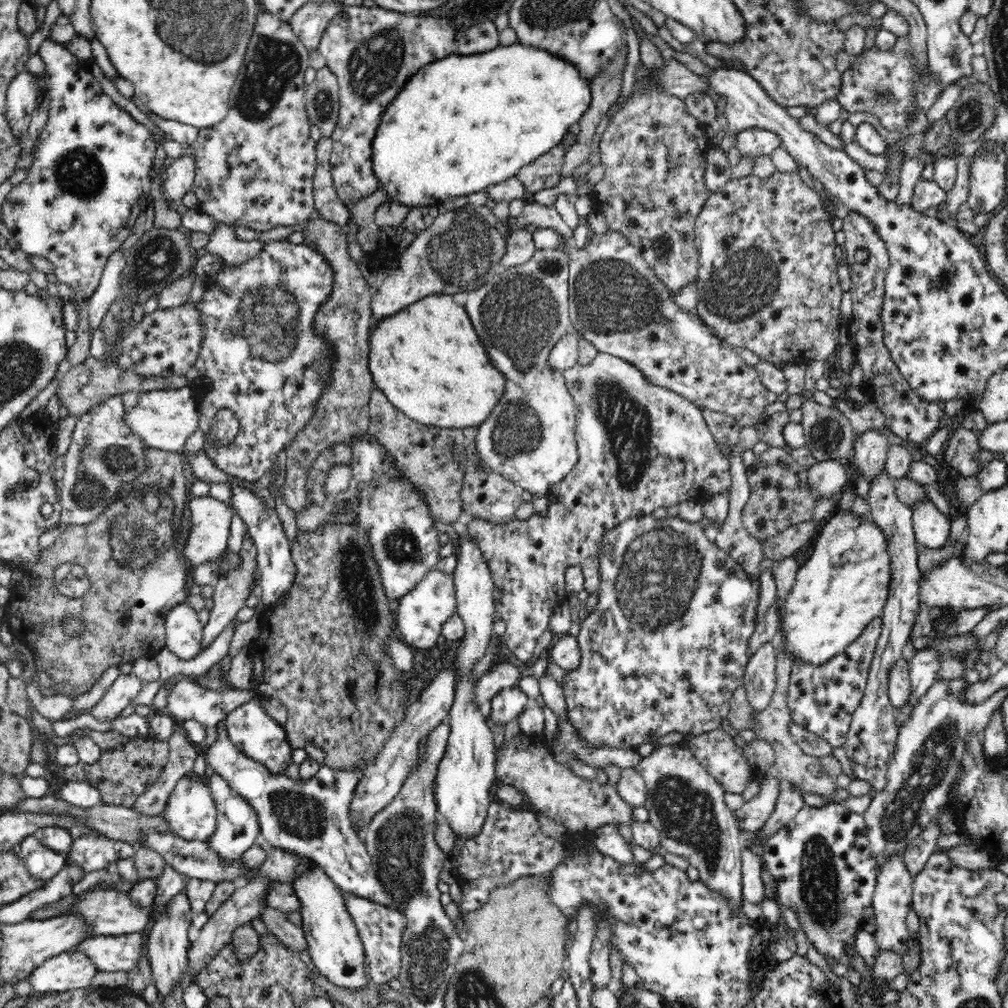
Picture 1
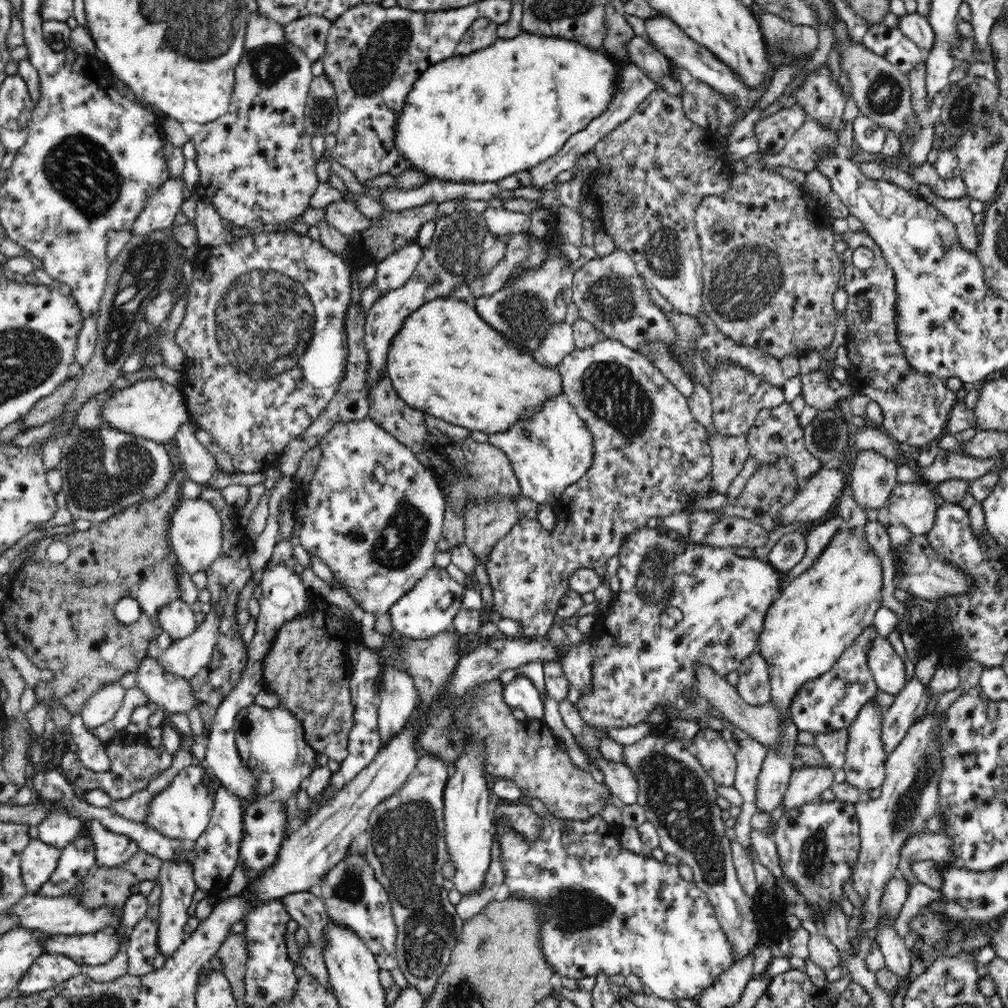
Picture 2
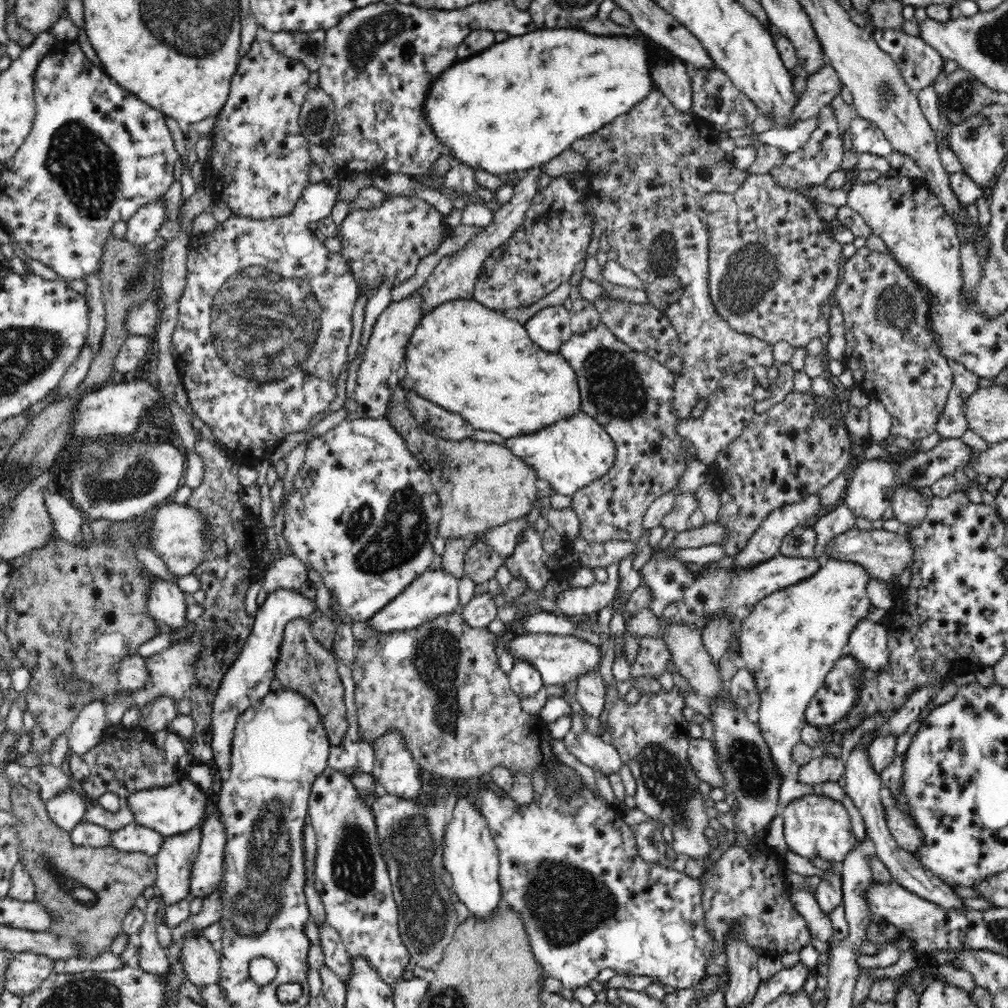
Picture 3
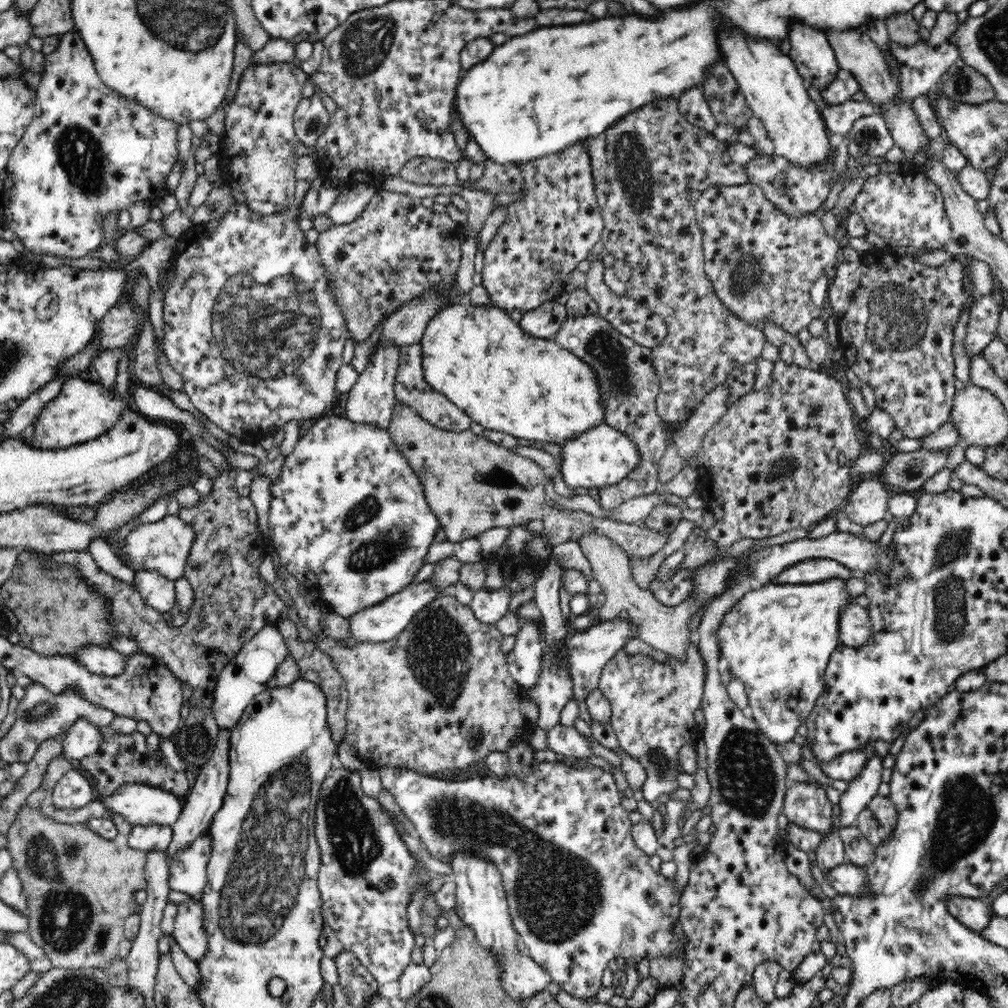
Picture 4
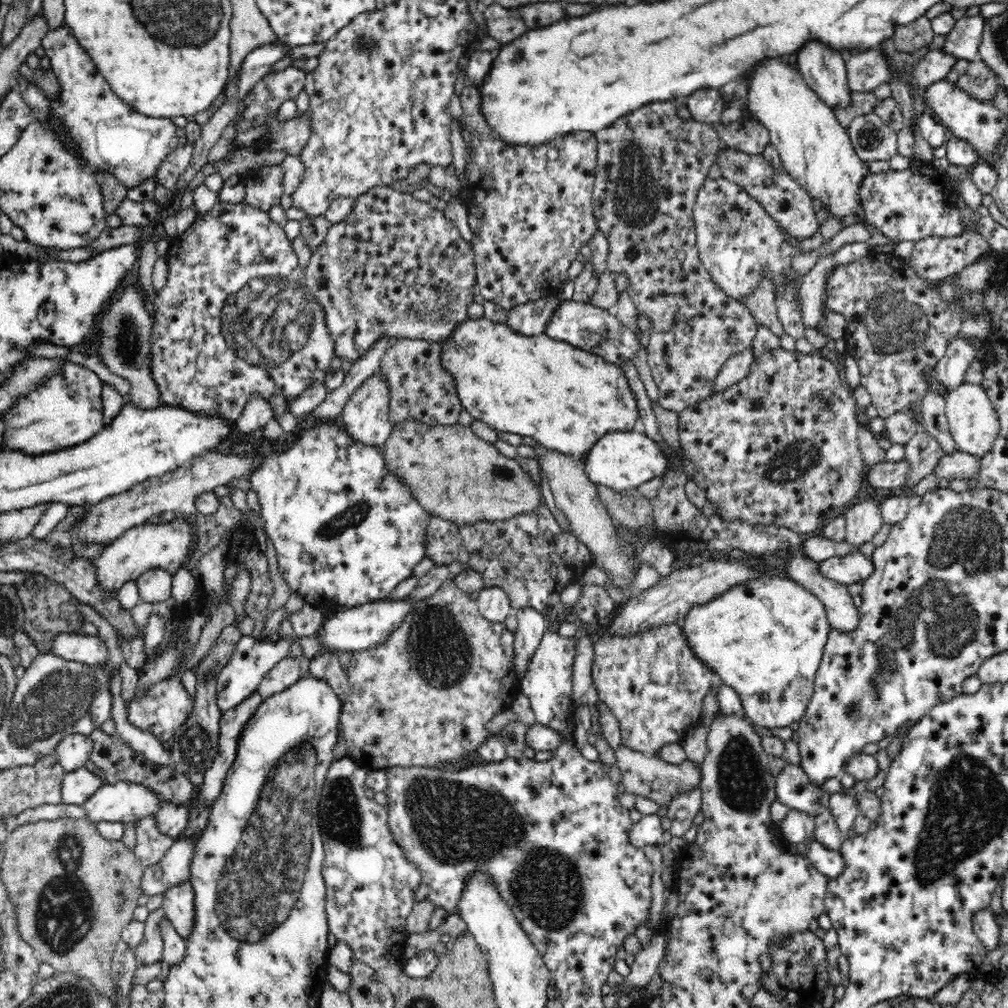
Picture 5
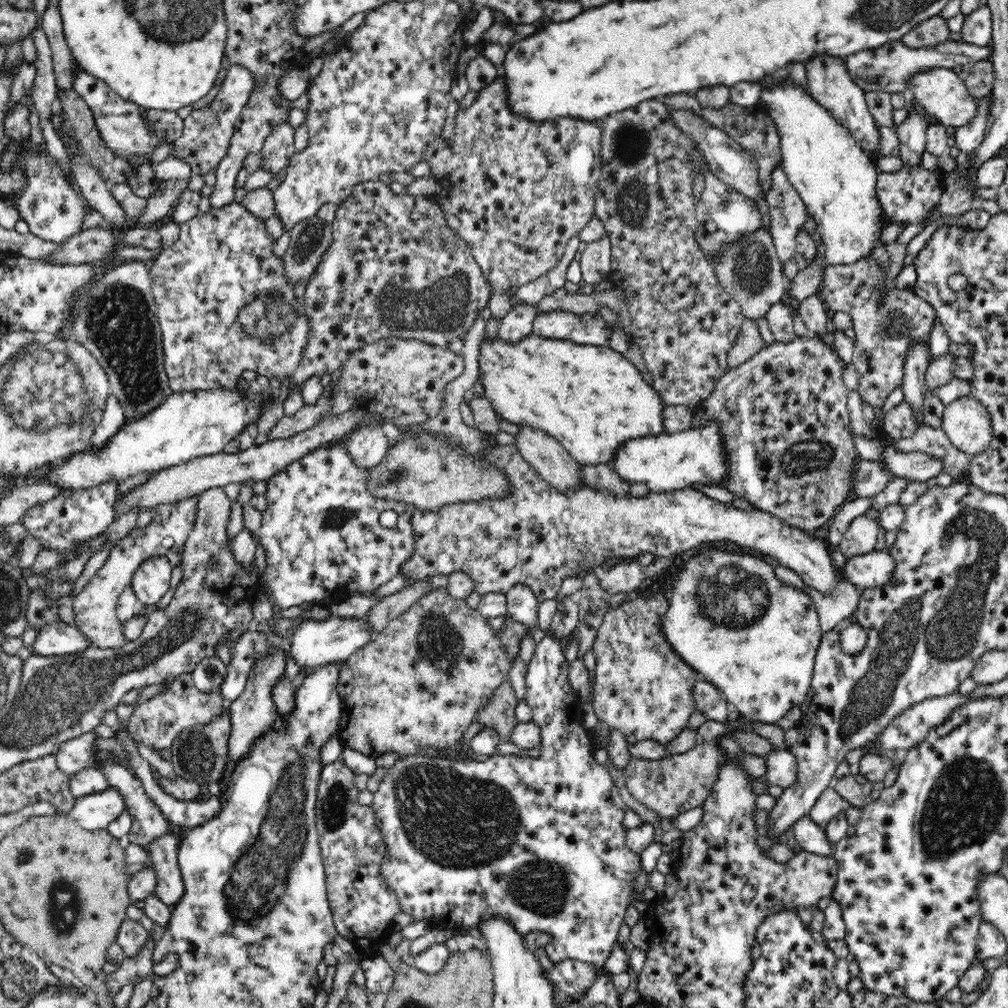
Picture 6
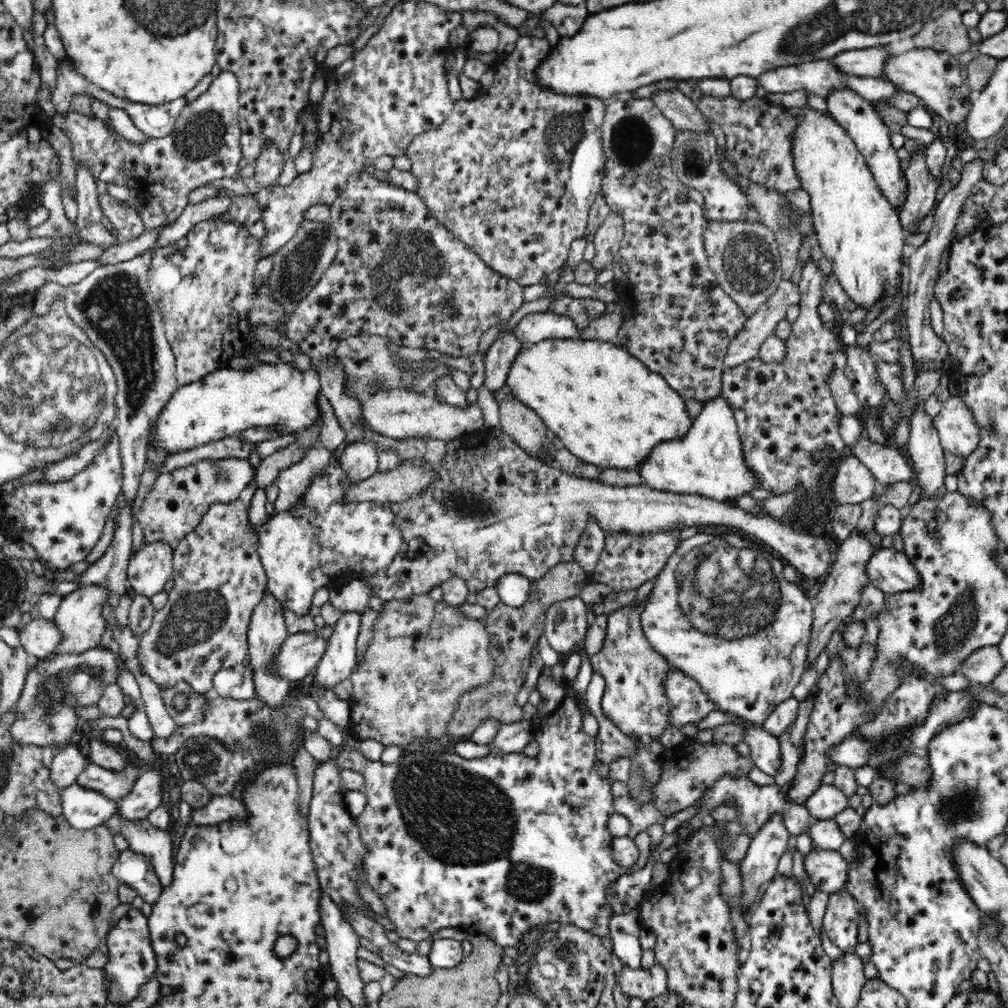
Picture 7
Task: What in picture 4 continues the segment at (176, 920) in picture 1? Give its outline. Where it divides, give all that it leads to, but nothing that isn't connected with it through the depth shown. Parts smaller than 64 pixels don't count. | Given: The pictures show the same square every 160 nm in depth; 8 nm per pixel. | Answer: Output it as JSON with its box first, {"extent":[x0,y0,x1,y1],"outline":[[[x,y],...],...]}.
{"extent":[165,729,232,862],"outline":[[[220,729],[216,748],[212,753],[211,759],[201,766],[196,782],[191,785],[188,794],[184,797],[182,814],[180,814],[178,820],[174,823],[172,840],[165,850],[168,862],[176,856],[176,852],[188,848],[194,840],[207,833],[214,814],[223,805],[229,780],[229,739],[231,734],[232,730],[230,729]]]}

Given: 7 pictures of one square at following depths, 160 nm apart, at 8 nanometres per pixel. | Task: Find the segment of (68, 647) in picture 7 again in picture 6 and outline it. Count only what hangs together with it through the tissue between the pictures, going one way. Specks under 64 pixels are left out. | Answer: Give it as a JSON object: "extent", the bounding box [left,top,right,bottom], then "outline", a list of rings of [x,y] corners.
{"extent":[68,498,197,648],"outline":[[[188,498],[175,504],[158,504],[157,516],[145,528],[132,530],[111,549],[102,568],[96,571],[82,592],[69,599],[68,605],[74,609],[74,626],[90,639],[90,644],[100,648],[122,648],[126,637],[122,631],[122,621],[117,617],[117,603],[132,576],[142,562],[152,556],[166,556],[172,566],[180,565],[184,544],[196,522],[197,498]]]}

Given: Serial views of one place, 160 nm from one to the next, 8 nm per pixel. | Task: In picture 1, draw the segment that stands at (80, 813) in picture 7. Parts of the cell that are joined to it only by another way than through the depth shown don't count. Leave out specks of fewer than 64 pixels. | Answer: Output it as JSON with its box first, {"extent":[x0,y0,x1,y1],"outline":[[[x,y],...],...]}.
{"extent":[162,773,217,841],"outline":[[[195,773],[184,774],[174,790],[168,796],[168,802],[162,810],[162,817],[166,819],[168,828],[179,837],[189,841],[208,841],[208,838],[214,834],[217,824],[216,805],[211,795],[209,787],[202,780],[192,779]]]}

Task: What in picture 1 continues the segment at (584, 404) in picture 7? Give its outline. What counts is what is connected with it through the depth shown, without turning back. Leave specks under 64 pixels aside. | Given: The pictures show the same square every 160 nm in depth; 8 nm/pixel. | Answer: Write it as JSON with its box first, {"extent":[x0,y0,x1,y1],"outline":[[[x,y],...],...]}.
{"extent":[369,294,506,428],"outline":[[[433,294],[406,306],[390,318],[381,318],[371,326],[369,369],[374,387],[384,391],[386,398],[408,418],[438,428],[477,427],[497,405],[506,380],[488,360],[468,318],[465,307],[456,304],[452,295]]]}

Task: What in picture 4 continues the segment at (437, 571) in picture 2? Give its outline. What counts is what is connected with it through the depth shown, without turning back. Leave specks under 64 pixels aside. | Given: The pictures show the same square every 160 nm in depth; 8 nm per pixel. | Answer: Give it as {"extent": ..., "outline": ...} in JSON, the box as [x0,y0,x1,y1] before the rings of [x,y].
{"extent":[349,582,446,642],"outline":[[[414,582],[406,586],[398,594],[390,596],[385,602],[364,608],[356,614],[352,614],[349,619],[351,629],[351,636],[356,638],[357,642],[386,642],[390,639],[396,638],[410,620],[428,604],[435,602],[440,596],[444,595],[446,591],[439,590],[433,582]]]}

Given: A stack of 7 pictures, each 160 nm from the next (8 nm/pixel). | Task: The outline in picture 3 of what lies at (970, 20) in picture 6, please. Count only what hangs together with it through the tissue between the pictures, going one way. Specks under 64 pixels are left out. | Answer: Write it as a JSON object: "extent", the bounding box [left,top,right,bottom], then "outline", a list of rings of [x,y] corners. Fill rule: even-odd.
{"extent":[756,29,944,154],"outline":[[[876,29],[871,33],[876,45],[894,59],[913,91],[932,85],[943,71],[944,58],[919,37],[897,30]],[[818,116],[809,120],[798,121],[791,127],[772,128],[756,133],[758,142],[762,145],[772,145],[789,154],[806,144],[809,136],[817,129]]]}

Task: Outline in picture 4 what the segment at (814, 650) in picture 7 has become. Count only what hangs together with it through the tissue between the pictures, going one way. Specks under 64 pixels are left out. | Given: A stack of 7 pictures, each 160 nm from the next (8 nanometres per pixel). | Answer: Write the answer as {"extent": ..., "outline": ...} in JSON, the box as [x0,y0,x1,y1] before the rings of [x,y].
{"extent":[842,478,891,528],"outline":[[[878,478],[862,480],[850,492],[848,503],[842,506],[843,511],[852,522],[866,528],[874,522],[888,520],[888,501],[891,496],[891,489]]]}

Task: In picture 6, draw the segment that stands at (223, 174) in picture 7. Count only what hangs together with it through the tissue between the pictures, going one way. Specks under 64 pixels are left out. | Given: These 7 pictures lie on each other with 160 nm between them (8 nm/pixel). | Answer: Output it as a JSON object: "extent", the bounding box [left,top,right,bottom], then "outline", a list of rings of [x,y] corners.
{"extent":[167,65,254,175],"outline":[[[231,65],[223,71],[220,79],[220,90],[208,106],[193,111],[183,120],[183,133],[174,142],[172,152],[167,156],[182,158],[191,166],[191,172],[205,175],[226,156],[234,132],[234,125],[242,110],[247,106],[250,92],[254,89],[252,71],[242,65]]]}

